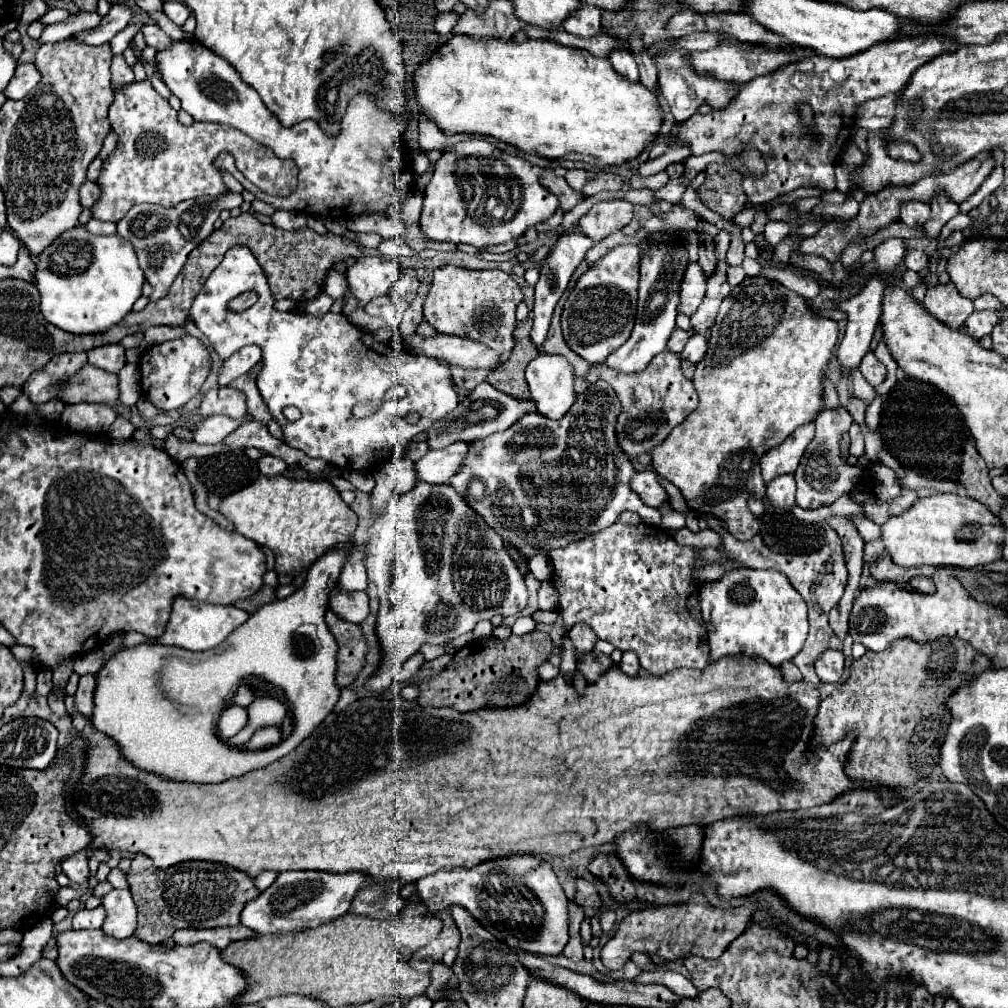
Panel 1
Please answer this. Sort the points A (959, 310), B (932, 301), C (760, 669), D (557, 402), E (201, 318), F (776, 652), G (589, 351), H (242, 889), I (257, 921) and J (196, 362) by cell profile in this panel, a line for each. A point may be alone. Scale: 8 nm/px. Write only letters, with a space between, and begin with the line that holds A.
A B
C
D
E
F
G
H
I
J

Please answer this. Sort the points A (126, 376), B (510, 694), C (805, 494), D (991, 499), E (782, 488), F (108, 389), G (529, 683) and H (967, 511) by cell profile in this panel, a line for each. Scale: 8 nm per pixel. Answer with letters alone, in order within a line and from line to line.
A
B G
C
D
E
F
H

